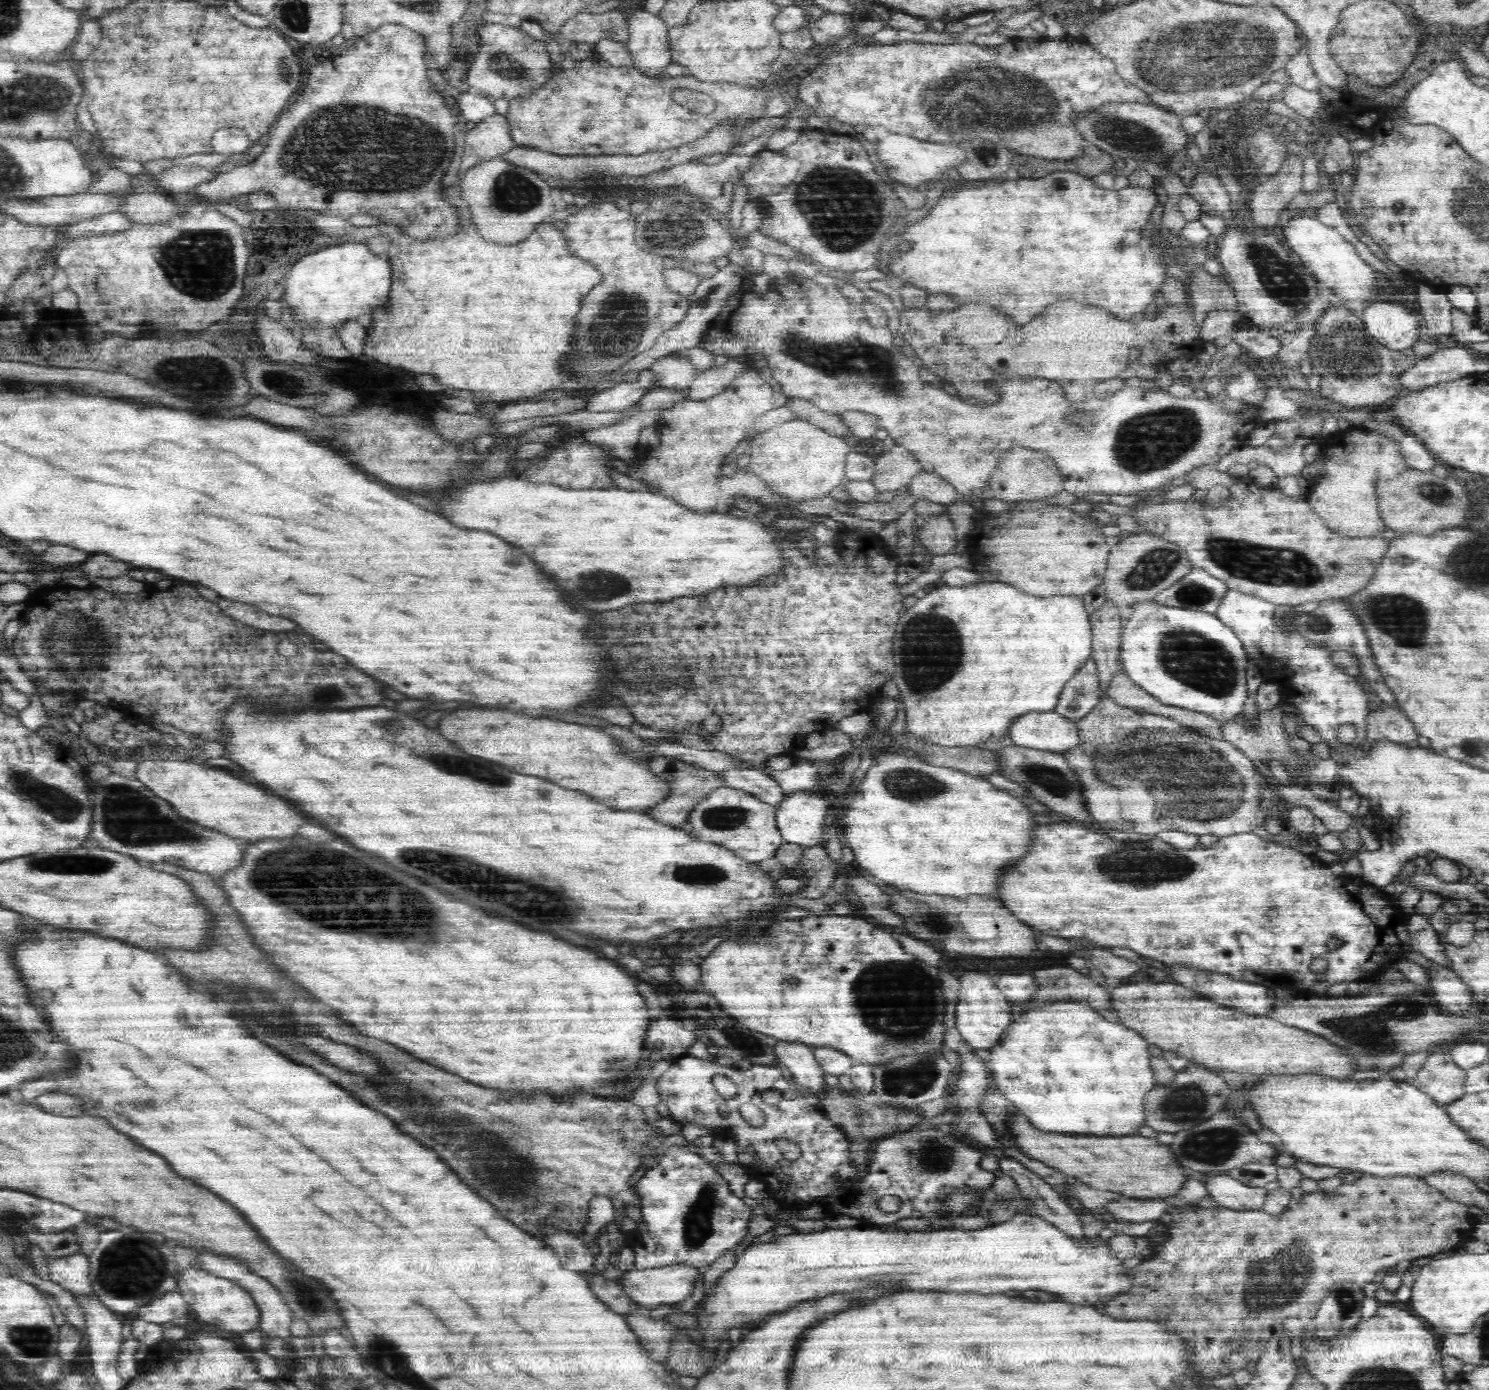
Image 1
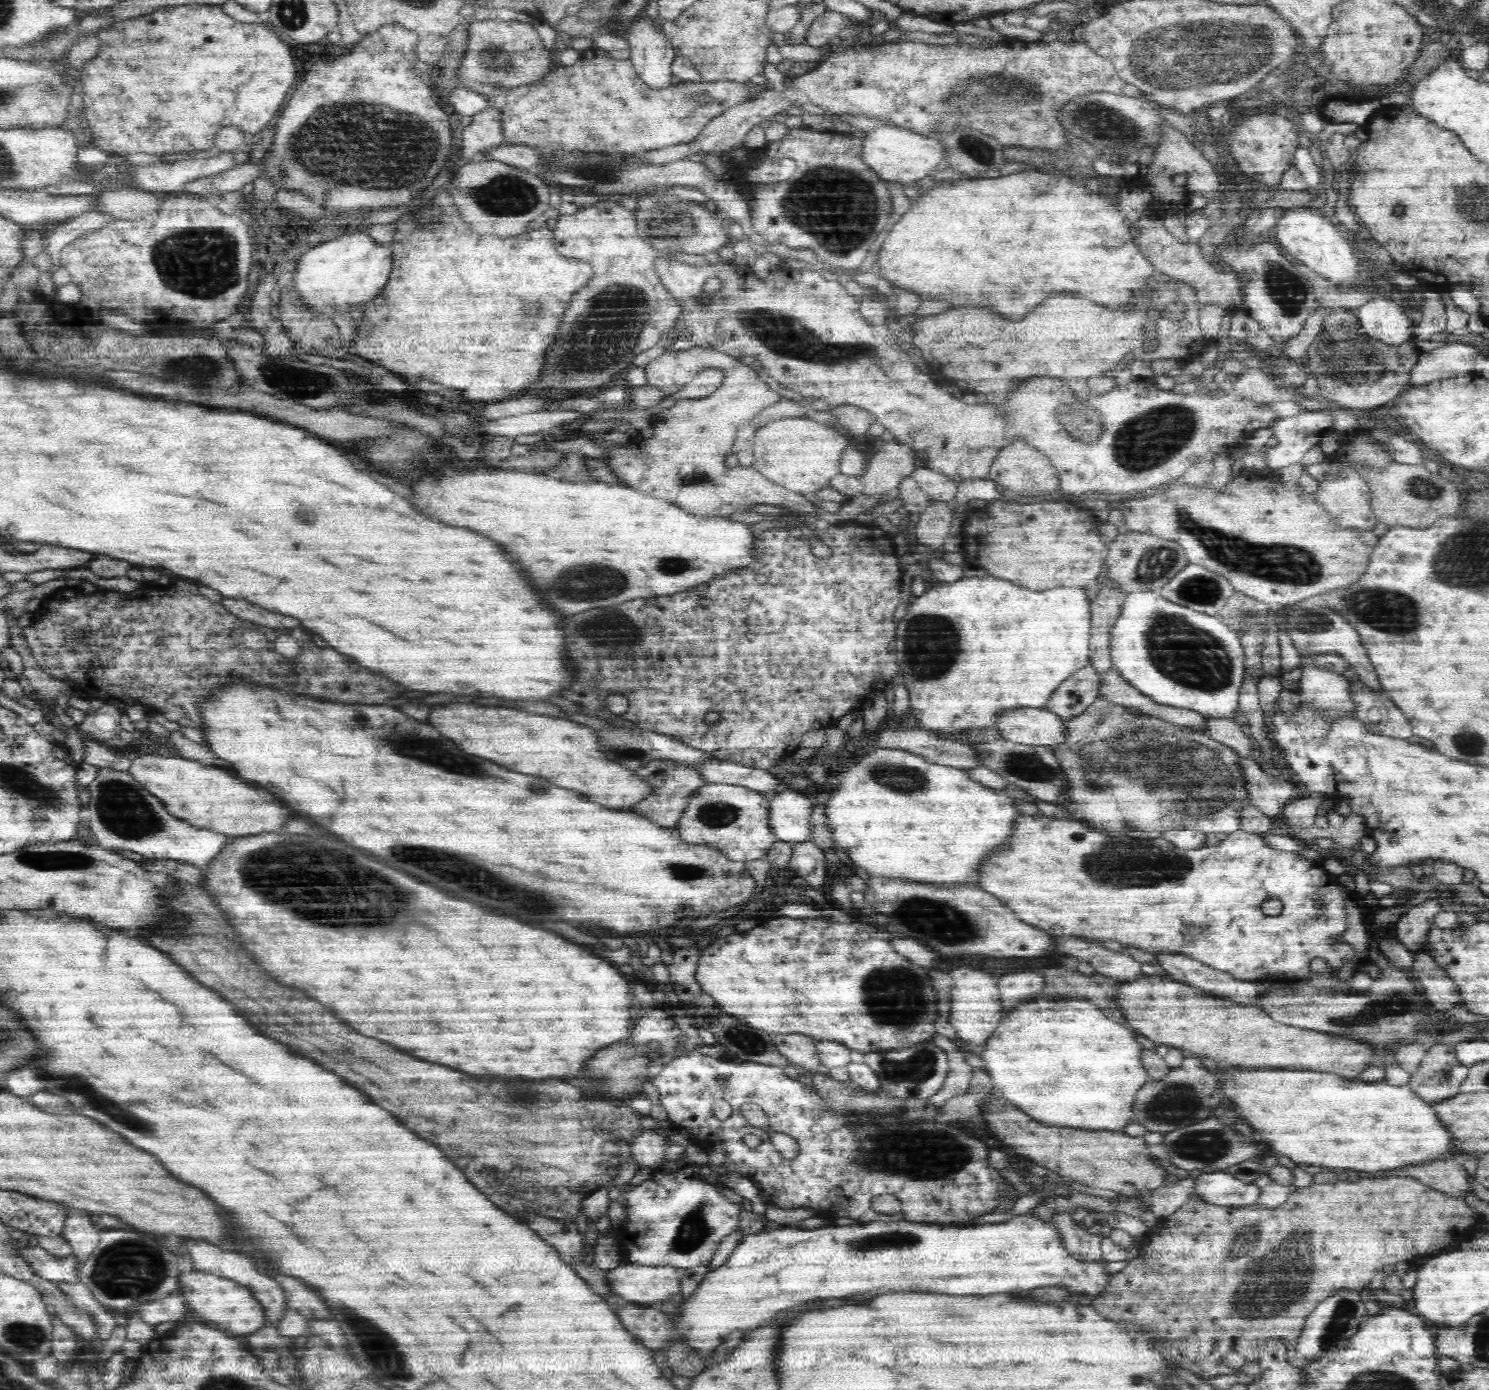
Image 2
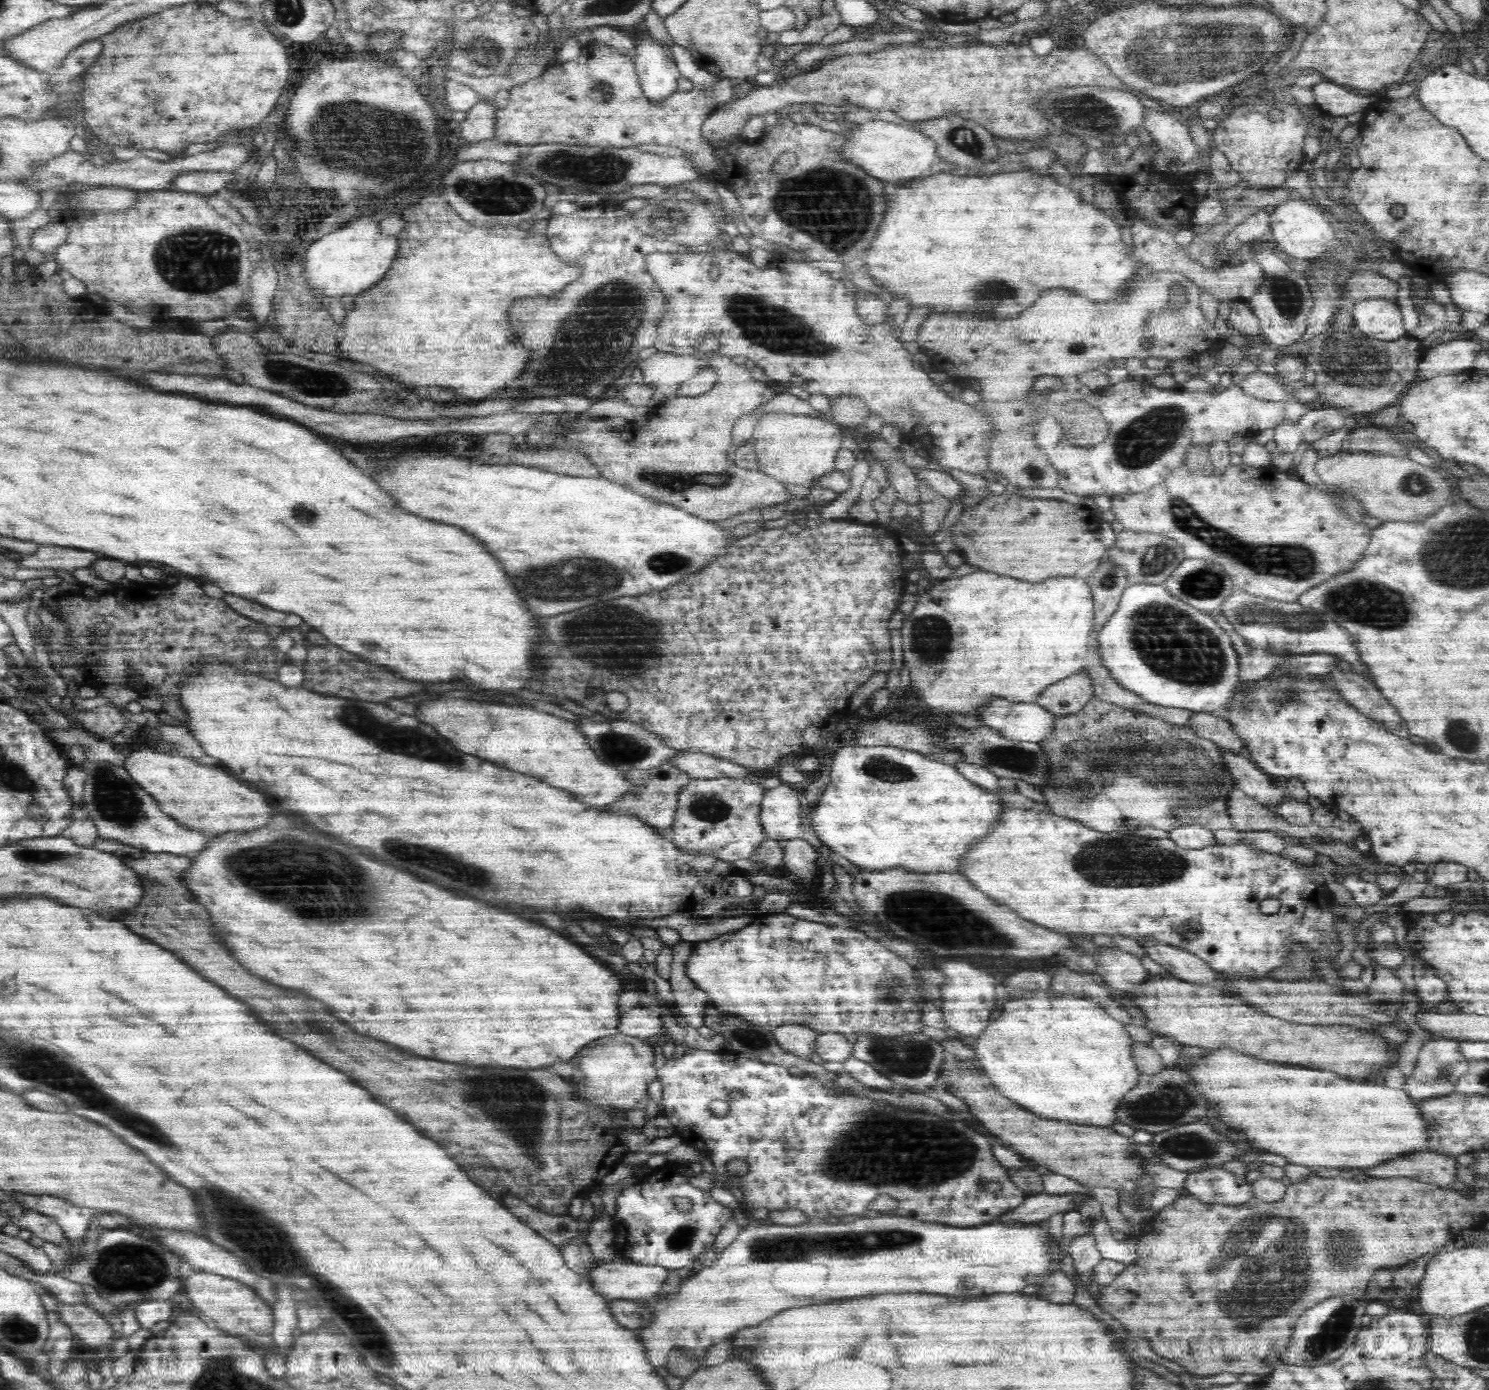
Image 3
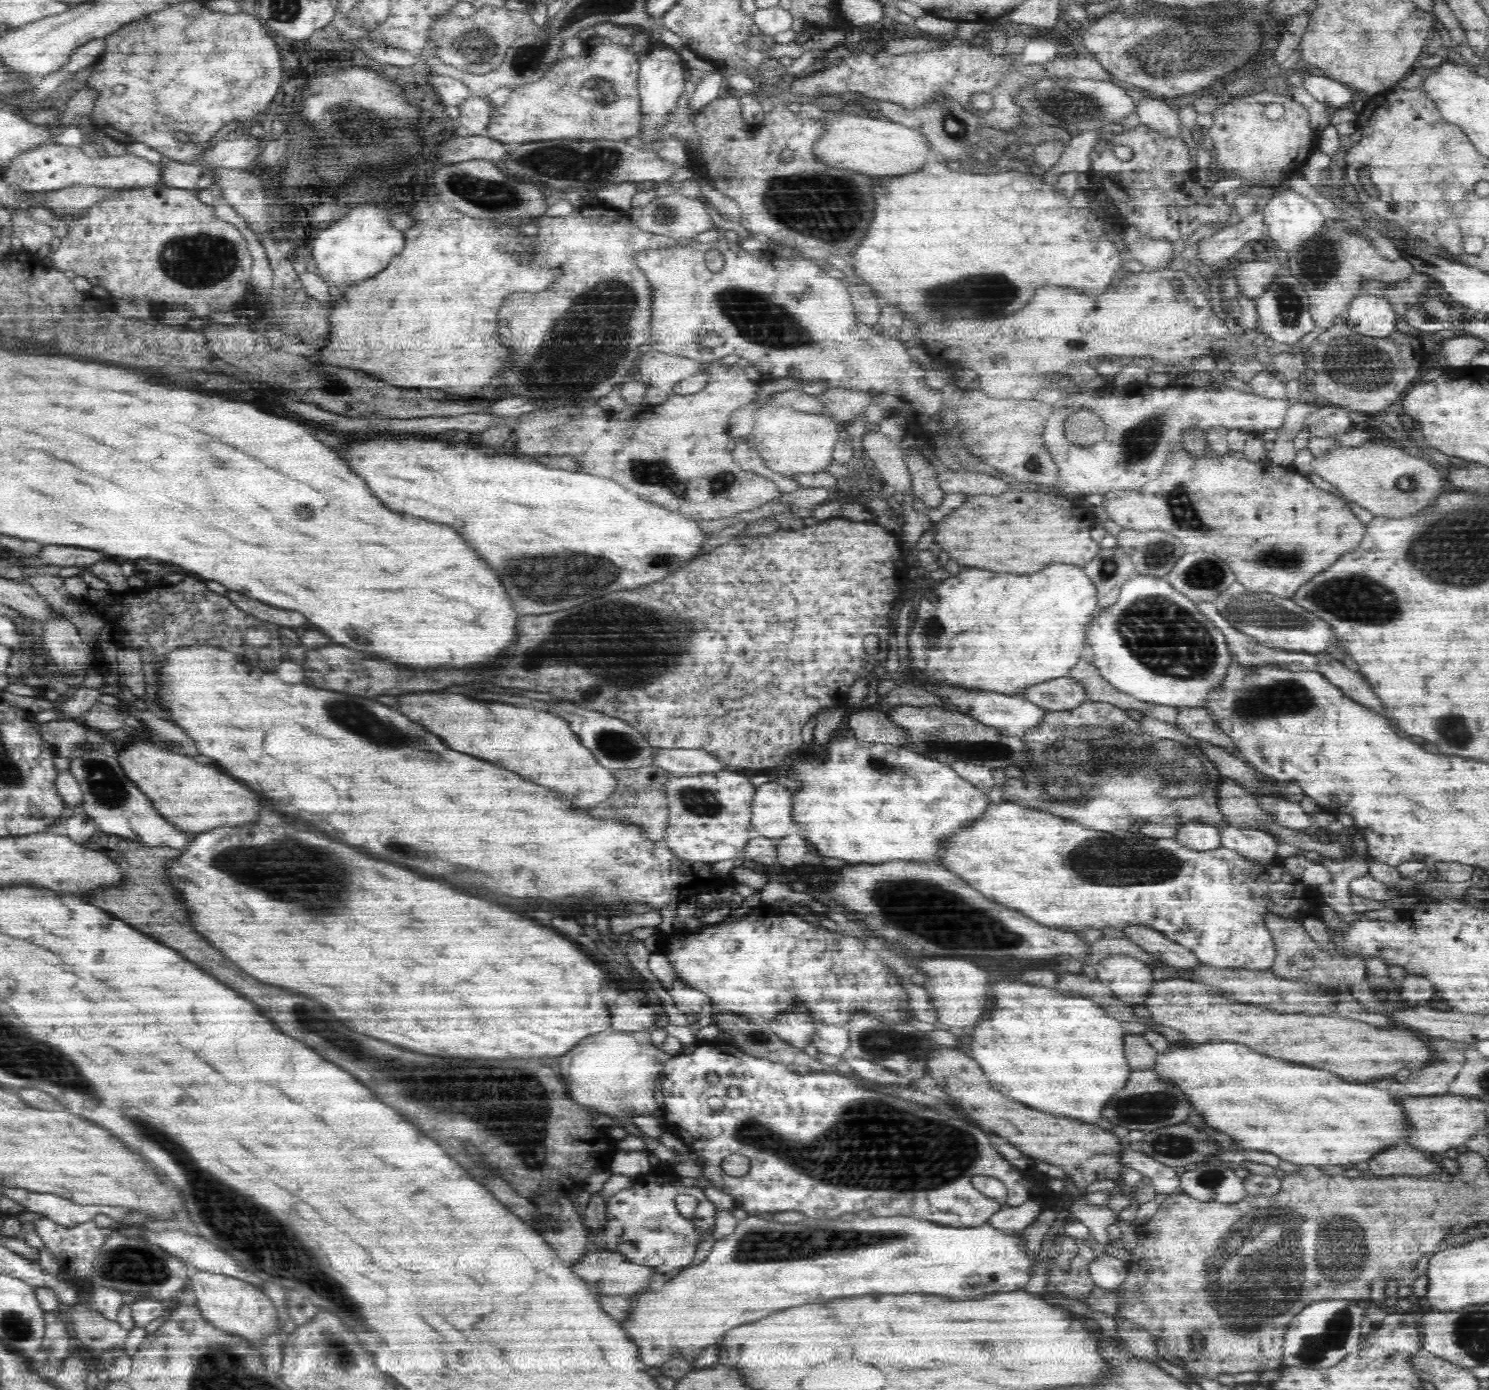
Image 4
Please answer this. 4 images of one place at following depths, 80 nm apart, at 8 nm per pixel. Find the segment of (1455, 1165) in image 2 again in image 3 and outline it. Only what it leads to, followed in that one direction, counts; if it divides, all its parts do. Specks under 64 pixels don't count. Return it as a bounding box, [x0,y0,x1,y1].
[1366,1152,1456,1187]

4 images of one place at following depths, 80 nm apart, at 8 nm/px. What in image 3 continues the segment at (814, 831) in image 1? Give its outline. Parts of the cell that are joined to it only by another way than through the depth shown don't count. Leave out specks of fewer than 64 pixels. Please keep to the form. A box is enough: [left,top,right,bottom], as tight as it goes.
[758,782,800,842]

